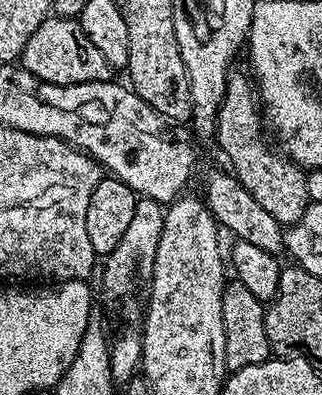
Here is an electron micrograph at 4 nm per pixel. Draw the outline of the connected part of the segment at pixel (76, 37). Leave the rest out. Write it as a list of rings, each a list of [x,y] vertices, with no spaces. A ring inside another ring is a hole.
[[[48,17],[29,37],[21,56],[21,66],[33,77],[57,85],[77,85],[94,79],[110,80],[113,69],[109,61],[97,50],[97,45],[85,37],[81,25],[71,17]]]

